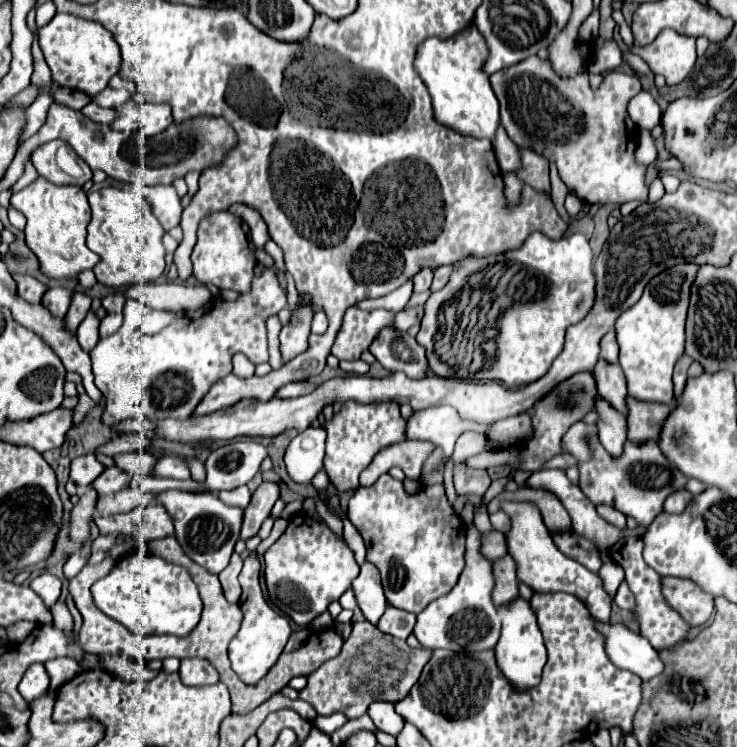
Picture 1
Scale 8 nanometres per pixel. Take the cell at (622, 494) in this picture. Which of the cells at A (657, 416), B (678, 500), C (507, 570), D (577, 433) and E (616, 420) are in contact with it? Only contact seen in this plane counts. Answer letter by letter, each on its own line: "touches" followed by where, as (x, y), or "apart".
A: touches (641, 441)
B: touches (670, 494)
C: apart
D: touches (586, 441)
E: touches (611, 453)

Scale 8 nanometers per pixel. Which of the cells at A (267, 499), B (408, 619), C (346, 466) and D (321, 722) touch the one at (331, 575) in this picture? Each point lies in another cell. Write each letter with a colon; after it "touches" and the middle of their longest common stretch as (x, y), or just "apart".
A: apart
B: apart
C: apart
D: apart

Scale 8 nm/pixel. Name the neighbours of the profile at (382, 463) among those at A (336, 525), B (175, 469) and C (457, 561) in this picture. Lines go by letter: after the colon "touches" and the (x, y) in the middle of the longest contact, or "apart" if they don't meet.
A: apart
B: apart
C: touches (374, 482)

